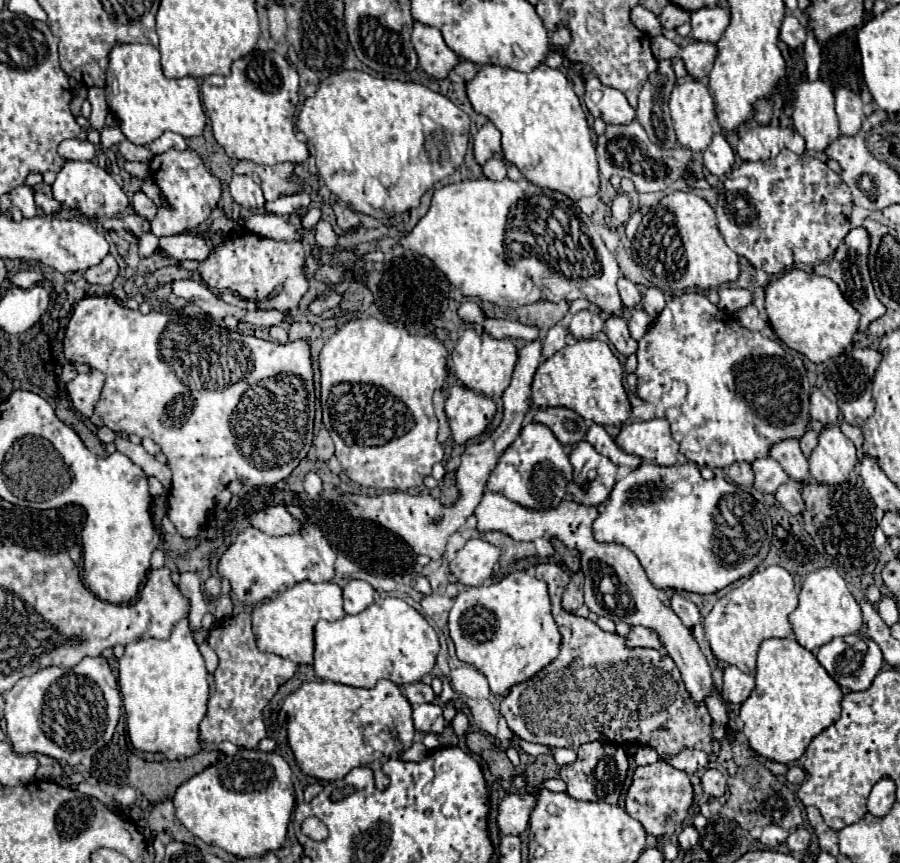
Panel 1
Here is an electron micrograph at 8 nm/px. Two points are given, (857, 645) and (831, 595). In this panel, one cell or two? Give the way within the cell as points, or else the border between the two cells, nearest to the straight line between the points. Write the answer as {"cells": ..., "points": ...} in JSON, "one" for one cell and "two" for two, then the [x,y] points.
{"cells":"two","points":[[816,652],[817,649],[820,649],[824,644],[831,642],[834,638],[859,633]]}

